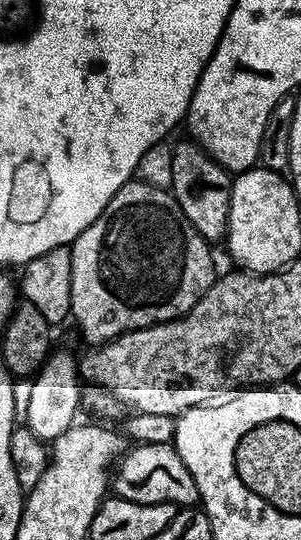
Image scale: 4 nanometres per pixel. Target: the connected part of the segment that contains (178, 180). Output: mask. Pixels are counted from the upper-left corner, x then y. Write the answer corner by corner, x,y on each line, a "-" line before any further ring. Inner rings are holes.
196,142
177,144
173,149
173,186
172,194
179,210
195,226
195,230
210,242
224,241
229,230
229,207
234,177
225,167
216,164

